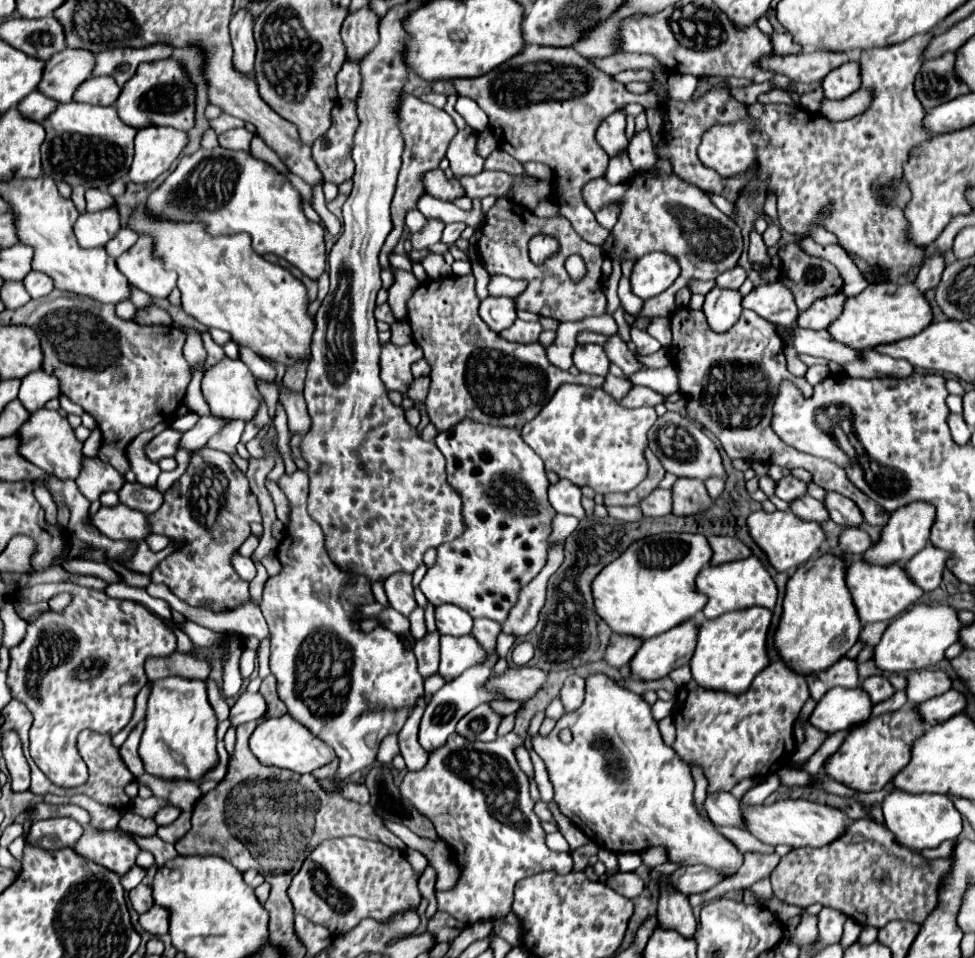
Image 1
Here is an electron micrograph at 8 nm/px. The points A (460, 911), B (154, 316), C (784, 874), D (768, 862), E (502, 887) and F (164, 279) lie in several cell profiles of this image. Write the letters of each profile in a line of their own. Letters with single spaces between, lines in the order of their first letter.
A E
B
C
D
F

